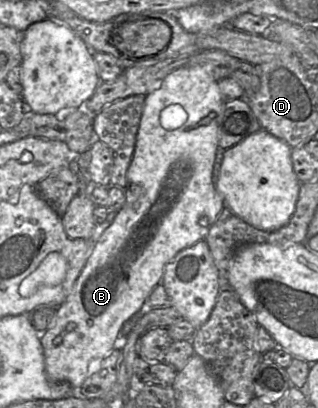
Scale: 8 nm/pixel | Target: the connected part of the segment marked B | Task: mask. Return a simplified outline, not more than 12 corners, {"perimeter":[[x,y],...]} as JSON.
{"perimeter":[[201,66],[145,97],[126,201],[40,334],[77,391],[206,238],[224,101]]}

